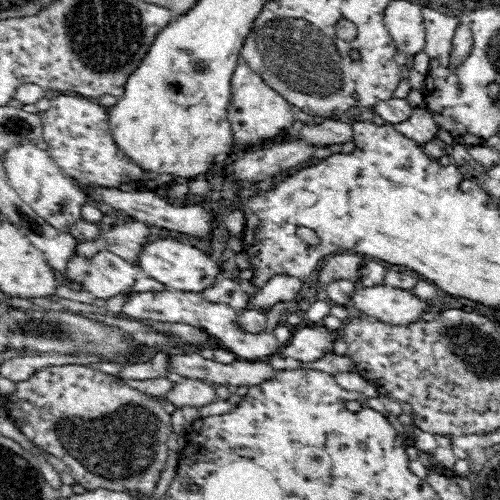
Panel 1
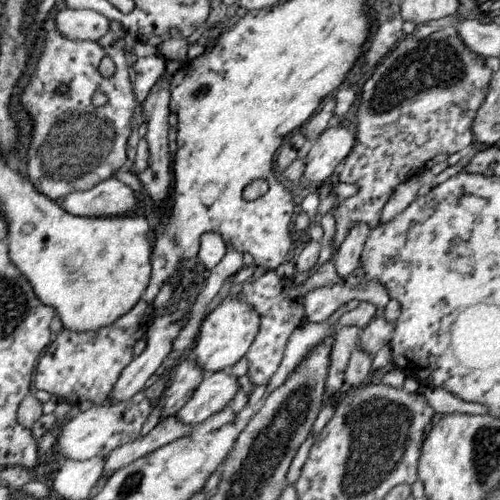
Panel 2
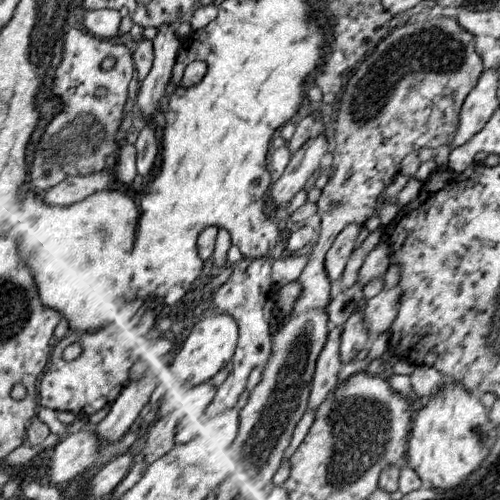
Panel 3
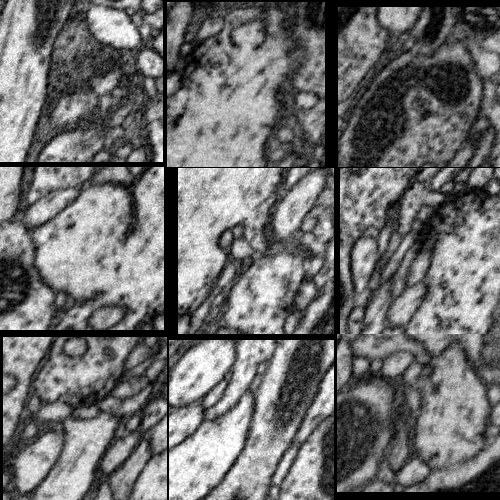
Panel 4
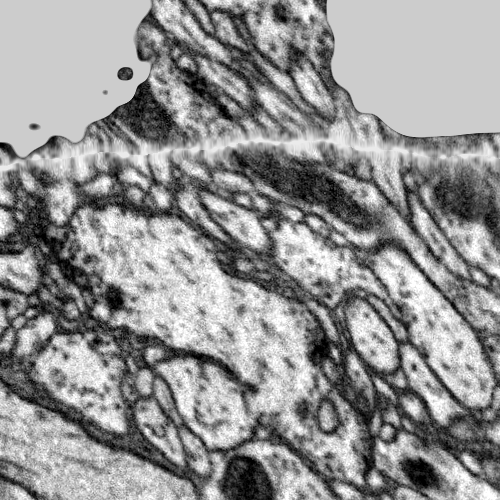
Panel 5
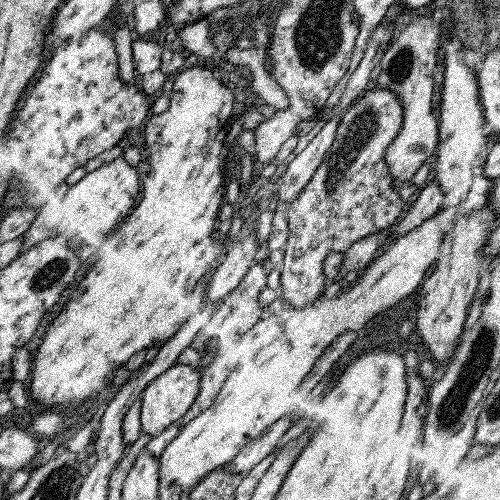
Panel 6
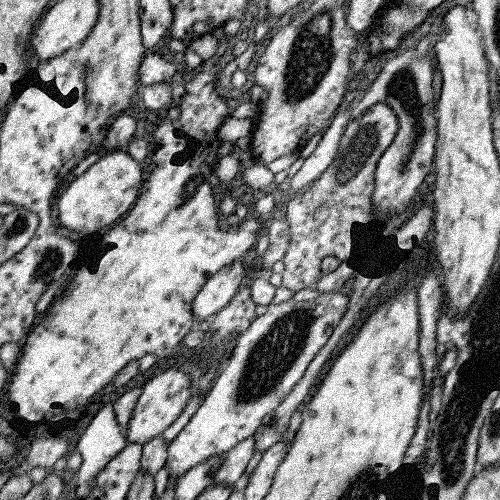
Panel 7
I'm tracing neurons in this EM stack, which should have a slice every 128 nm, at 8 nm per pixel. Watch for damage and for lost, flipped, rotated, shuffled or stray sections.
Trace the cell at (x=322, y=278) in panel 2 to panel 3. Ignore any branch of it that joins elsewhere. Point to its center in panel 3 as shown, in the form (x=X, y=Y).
(x=249, y=296)

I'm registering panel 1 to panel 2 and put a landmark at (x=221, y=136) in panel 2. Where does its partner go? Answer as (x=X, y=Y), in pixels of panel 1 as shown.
(x=354, y=189)

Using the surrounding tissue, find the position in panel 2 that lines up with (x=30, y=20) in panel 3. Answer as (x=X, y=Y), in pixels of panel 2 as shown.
(x=19, y=13)

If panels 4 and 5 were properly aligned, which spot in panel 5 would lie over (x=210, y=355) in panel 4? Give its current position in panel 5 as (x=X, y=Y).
(x=351, y=307)

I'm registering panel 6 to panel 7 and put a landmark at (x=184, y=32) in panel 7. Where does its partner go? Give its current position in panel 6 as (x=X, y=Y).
(x=176, y=26)

